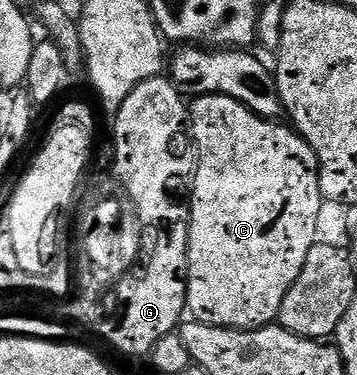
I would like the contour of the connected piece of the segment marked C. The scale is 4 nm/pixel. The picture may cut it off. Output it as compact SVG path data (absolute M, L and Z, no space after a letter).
M201 94L196 97L197 100L192 101L191 107L187 112L187 131L191 137L192 147L195 149L195 171L191 176L191 188L193 184L193 200L188 201L189 206L189 276L185 280L187 282L187 298L185 299L185 306L188 315L192 317L198 324L206 324L207 326L215 326L216 328L268 328L274 323L279 314L279 306L283 306L283 298L287 298L287 290L291 290L291 286L295 282L295 278L299 278L299 270L303 270L303 262L307 262L307 254L311 250L311 246L318 243L319 236L317 236L317 223L321 220L321 204L323 205L323 197L321 195L321 187L319 186L319 166L317 165L317 156L311 150L311 146L298 136L292 127L286 126L284 128L281 122L274 122L266 120L264 116L255 115L250 108L243 106L239 102L235 102L235 98L230 96L219 96L216 94Z

